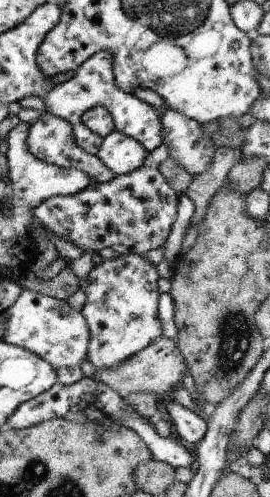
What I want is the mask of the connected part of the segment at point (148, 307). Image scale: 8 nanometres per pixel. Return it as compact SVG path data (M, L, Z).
M122 255L115 259L104 259L81 280L86 302L81 313L87 320L91 341L87 349L87 360L95 367L117 369L135 353L143 352L161 337L161 321L157 313L159 273L149 259L140 255Z

